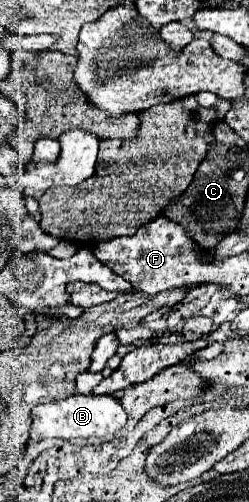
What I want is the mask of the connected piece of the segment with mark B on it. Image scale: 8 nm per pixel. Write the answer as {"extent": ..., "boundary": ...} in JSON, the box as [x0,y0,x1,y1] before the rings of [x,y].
{"extent":[32,394,126,440],"boundary":[[[76,394],[76,396],[68,396],[64,400],[56,400],[50,404],[36,406],[32,420],[34,420],[32,426],[36,426],[36,422],[44,420],[44,432],[42,432],[44,436],[42,438],[62,438],[62,440],[108,438],[126,424],[126,412],[114,396],[94,396],[94,394],[82,396],[82,394]]]}

